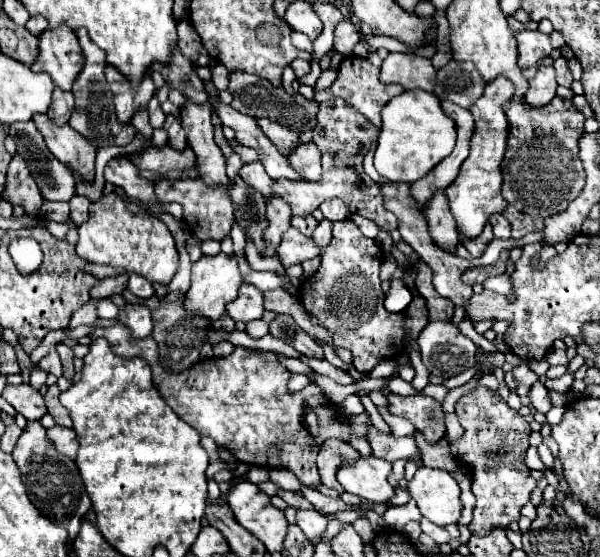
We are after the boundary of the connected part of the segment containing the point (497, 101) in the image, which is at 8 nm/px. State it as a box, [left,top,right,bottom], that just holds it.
[446,77,514,237]

